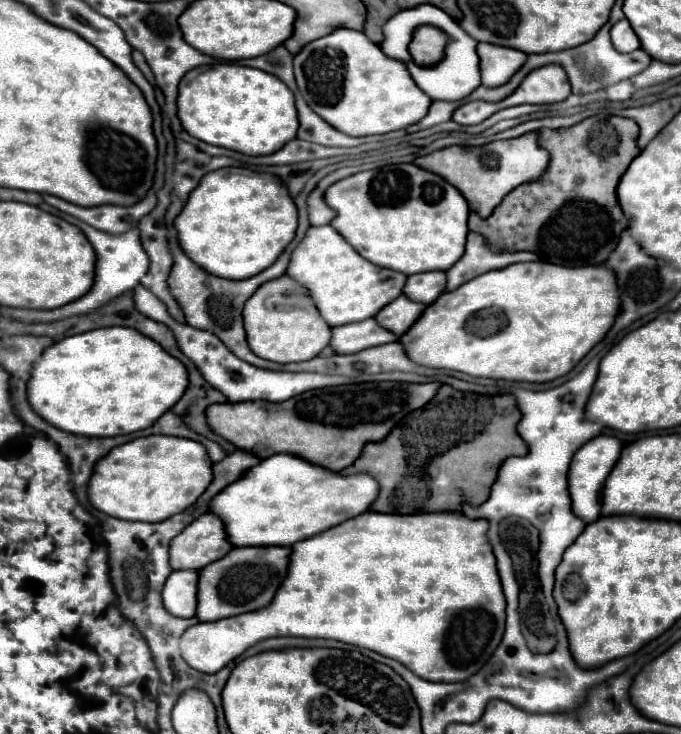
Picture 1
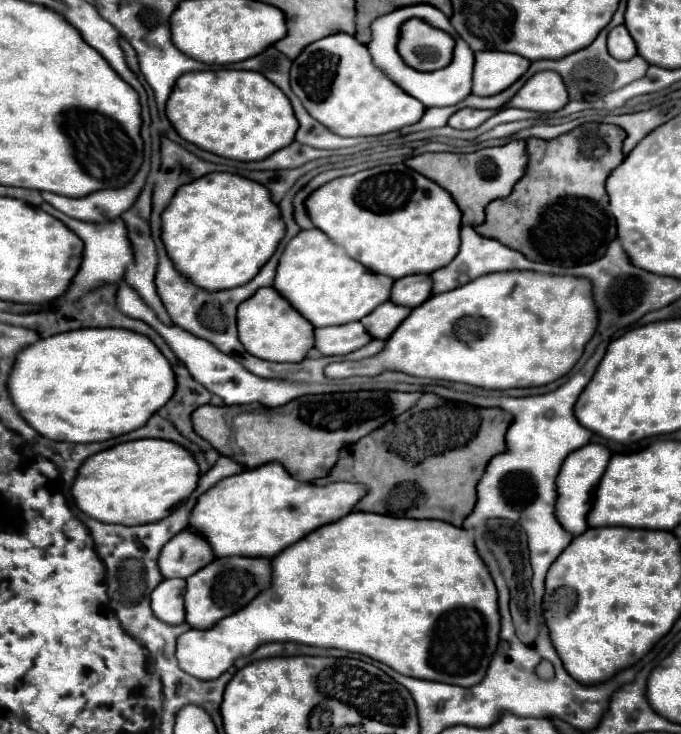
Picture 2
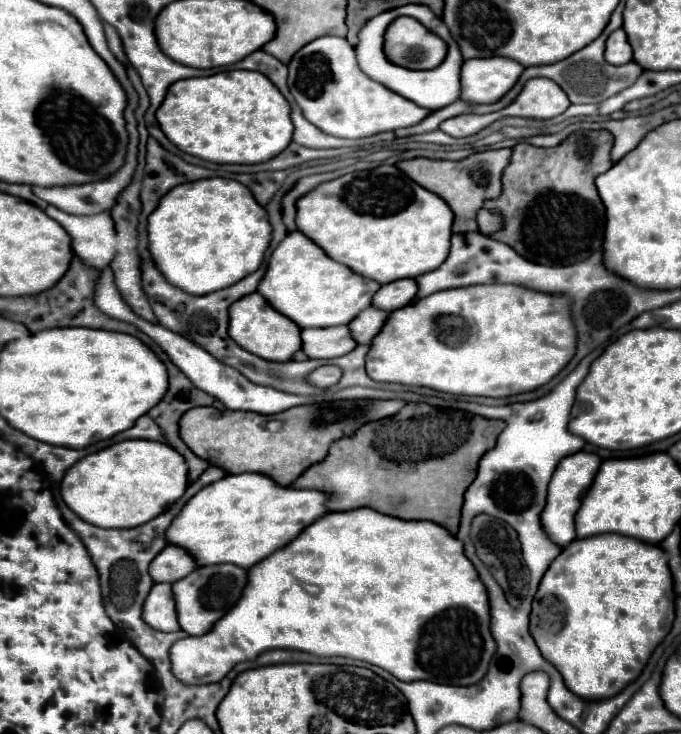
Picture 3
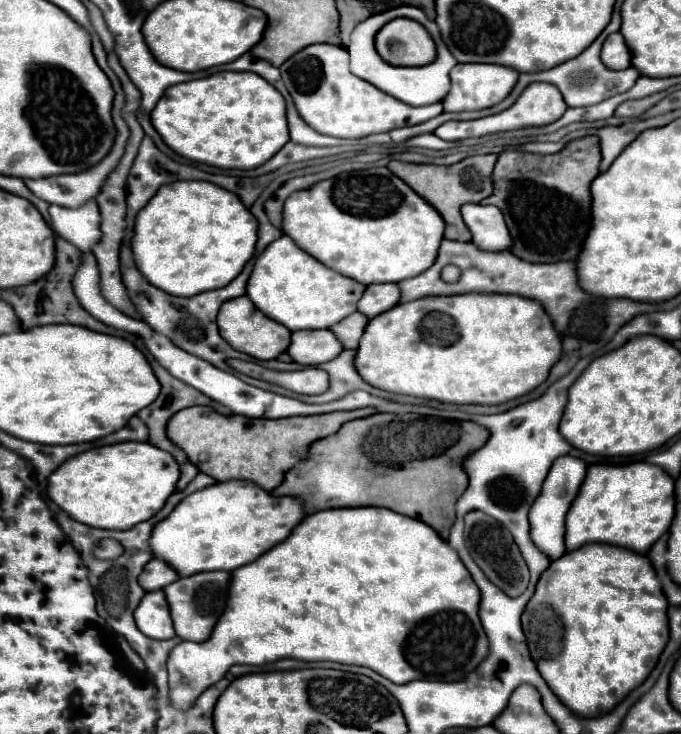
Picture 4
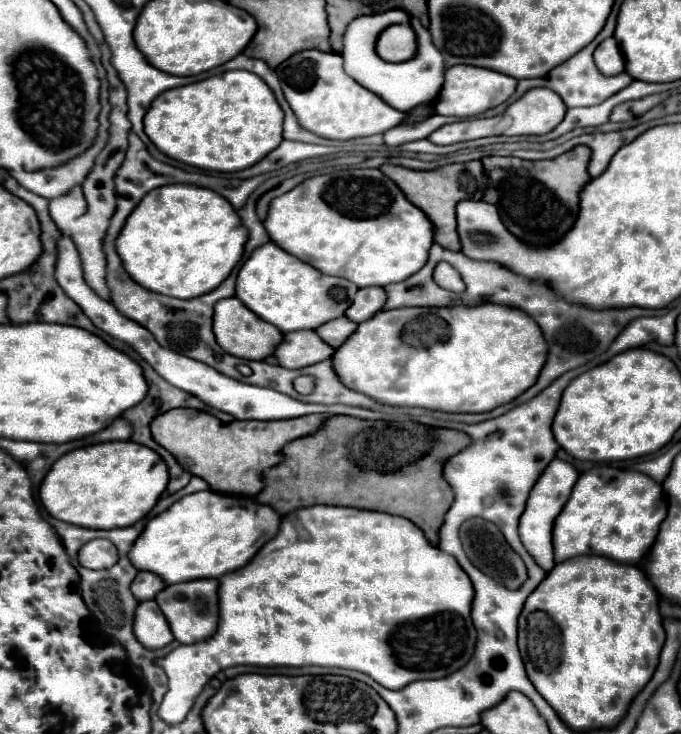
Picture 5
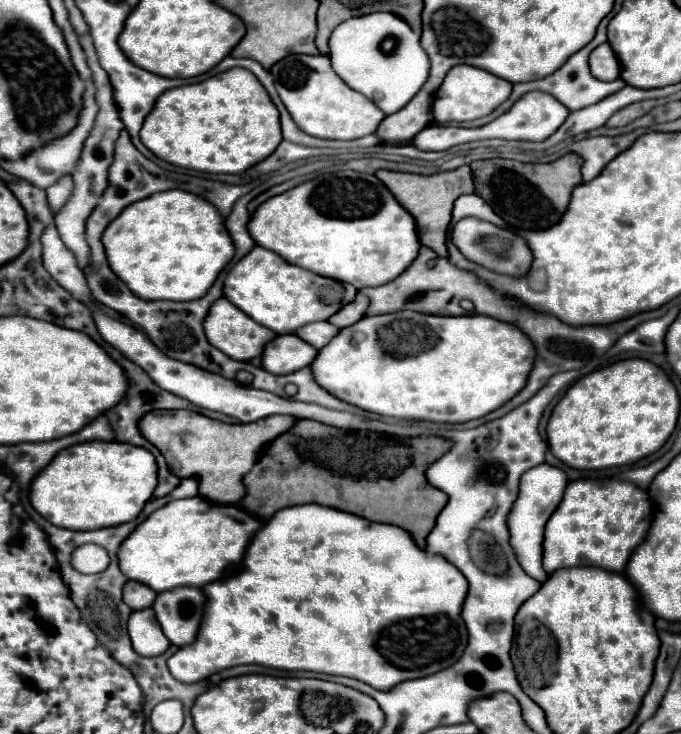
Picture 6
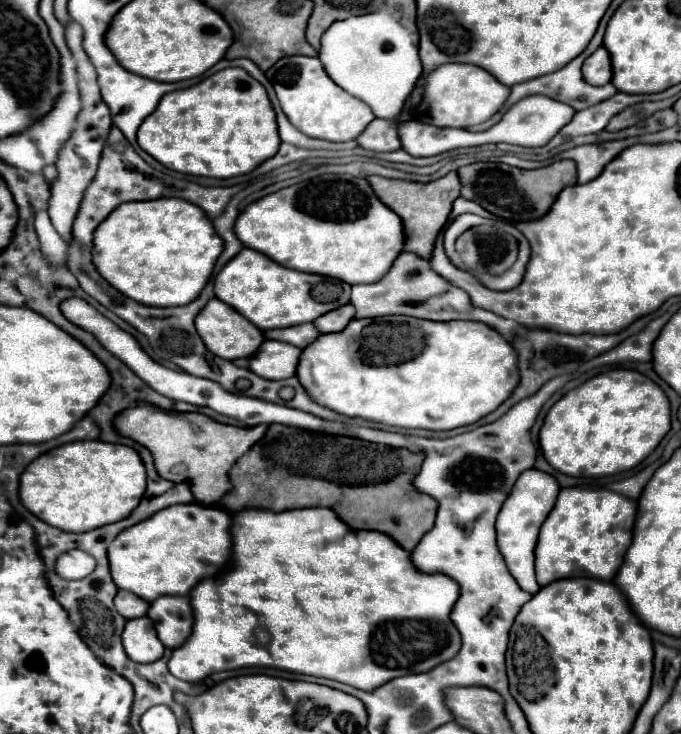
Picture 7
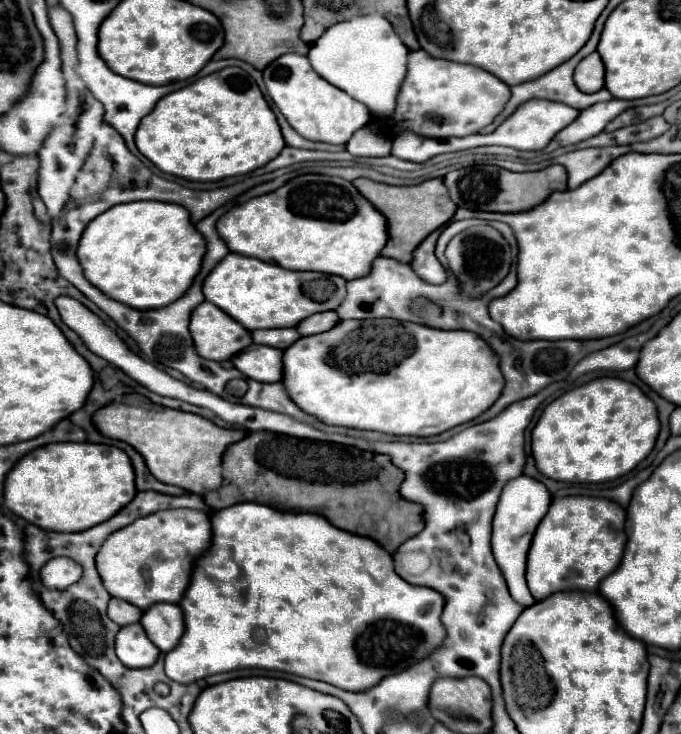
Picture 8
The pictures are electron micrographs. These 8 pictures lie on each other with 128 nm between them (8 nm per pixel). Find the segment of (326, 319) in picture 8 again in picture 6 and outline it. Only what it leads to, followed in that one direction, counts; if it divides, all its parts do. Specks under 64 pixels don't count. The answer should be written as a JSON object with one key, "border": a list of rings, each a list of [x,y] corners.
{"border":[[[362,294],[356,296],[354,302],[350,302],[348,306],[344,306],[340,312],[336,312],[332,318],[328,318],[330,324],[334,324],[336,328],[346,328],[352,326],[354,322],[358,322],[364,316],[364,310],[368,308],[368,298],[364,298]]]}

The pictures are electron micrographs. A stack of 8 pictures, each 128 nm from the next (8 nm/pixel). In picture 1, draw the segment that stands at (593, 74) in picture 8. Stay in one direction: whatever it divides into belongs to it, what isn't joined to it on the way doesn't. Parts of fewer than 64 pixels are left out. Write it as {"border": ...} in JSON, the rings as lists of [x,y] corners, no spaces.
{"border":[[[620,20],[612,26],[610,30],[610,36],[612,36],[612,46],[622,52],[622,54],[628,54],[628,52],[634,52],[640,48],[640,40],[638,36],[634,34],[632,26],[628,20]]]}

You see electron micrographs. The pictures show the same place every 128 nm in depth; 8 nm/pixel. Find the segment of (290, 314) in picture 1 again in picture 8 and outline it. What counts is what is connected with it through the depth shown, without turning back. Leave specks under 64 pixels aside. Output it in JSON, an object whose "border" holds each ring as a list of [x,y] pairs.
{"border":[[[202,302],[192,312],[190,334],[196,352],[216,362],[228,360],[252,344],[248,330],[210,302]]]}

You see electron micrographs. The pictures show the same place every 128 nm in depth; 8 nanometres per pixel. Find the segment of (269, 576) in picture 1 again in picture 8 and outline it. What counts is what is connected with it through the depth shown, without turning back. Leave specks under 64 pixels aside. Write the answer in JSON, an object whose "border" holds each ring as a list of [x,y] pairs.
{"border":[[[164,602],[154,608],[148,608],[142,614],[140,624],[160,652],[170,652],[184,634],[184,618],[178,604]]]}

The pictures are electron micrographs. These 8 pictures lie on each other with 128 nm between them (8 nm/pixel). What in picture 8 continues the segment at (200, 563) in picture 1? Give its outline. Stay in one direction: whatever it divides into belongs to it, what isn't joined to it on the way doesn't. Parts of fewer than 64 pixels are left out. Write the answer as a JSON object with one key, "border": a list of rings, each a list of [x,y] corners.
{"border":[[[112,598],[110,604],[108,604],[108,618],[112,622],[116,622],[118,626],[128,626],[128,624],[136,624],[140,620],[140,610],[136,610],[136,606],[124,602],[124,600],[118,600],[118,598]]]}

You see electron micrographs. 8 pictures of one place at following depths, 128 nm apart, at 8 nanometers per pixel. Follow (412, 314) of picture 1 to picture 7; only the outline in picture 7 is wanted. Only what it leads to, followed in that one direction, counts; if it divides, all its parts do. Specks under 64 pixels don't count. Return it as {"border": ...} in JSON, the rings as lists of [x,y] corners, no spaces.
{"border":[[[300,324],[300,326],[292,326],[292,328],[282,328],[282,330],[266,330],[264,338],[268,340],[278,340],[278,342],[286,342],[298,348],[308,346],[310,342],[314,342],[320,336],[320,332],[312,326],[312,324]]]}

